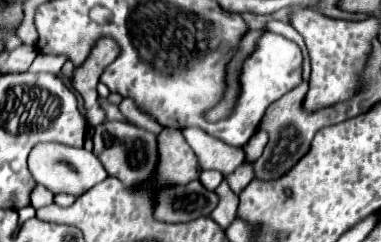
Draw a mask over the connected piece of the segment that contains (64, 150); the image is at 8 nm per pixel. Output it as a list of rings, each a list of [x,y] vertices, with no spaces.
[[[64,144],[34,146],[28,166],[32,174],[40,174],[40,182],[48,184],[90,184],[94,188],[108,178],[108,172],[92,152]]]

